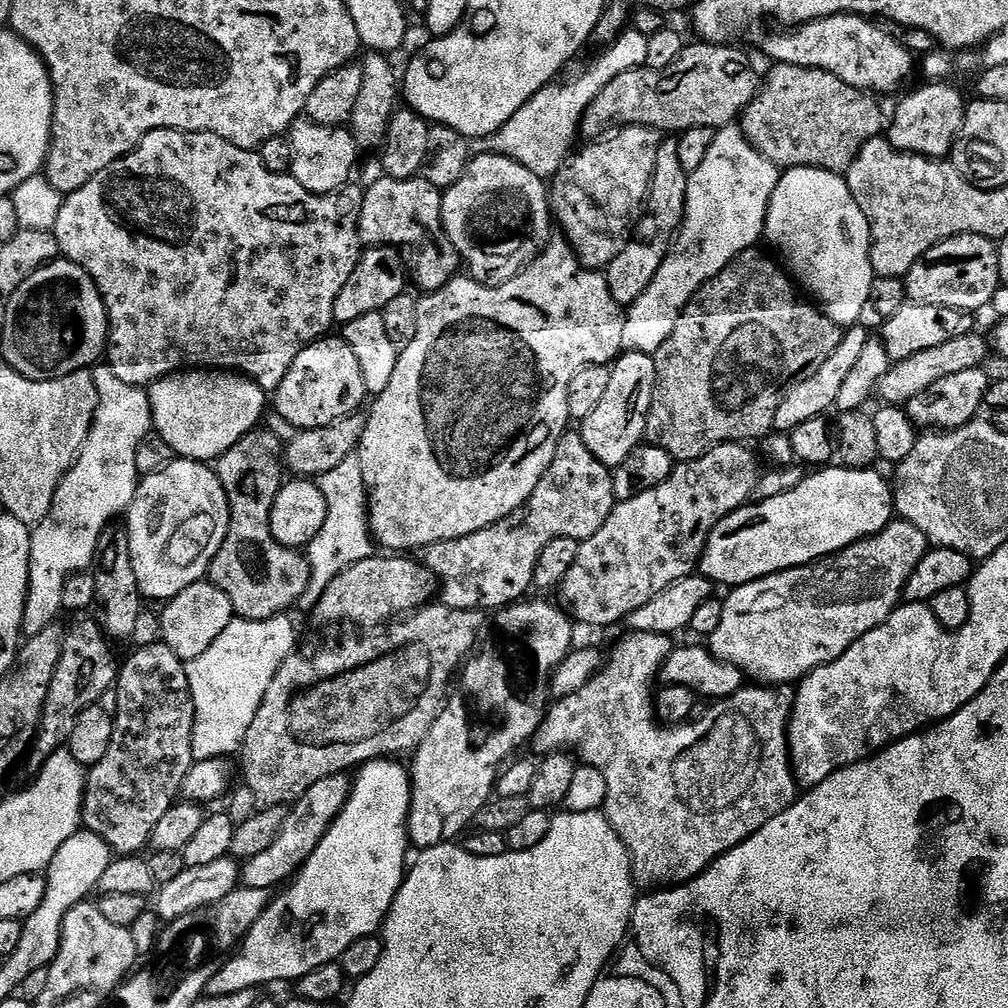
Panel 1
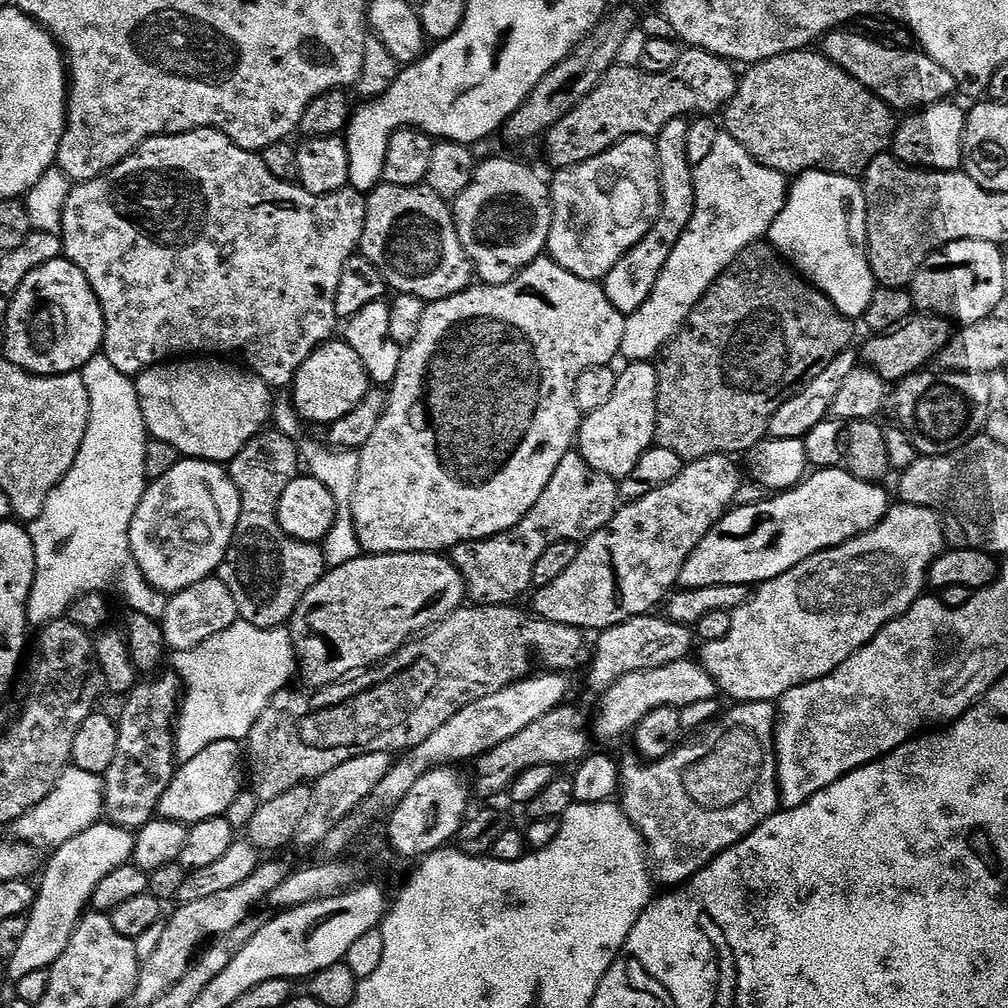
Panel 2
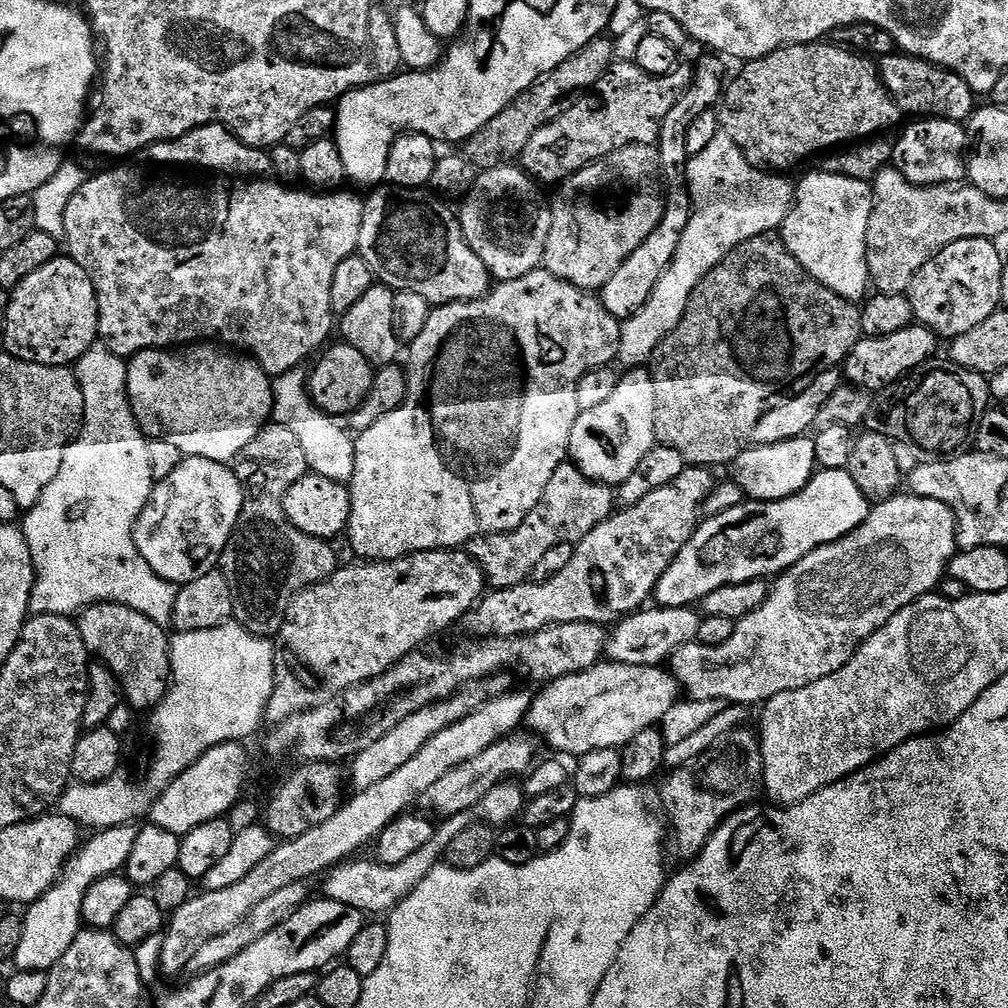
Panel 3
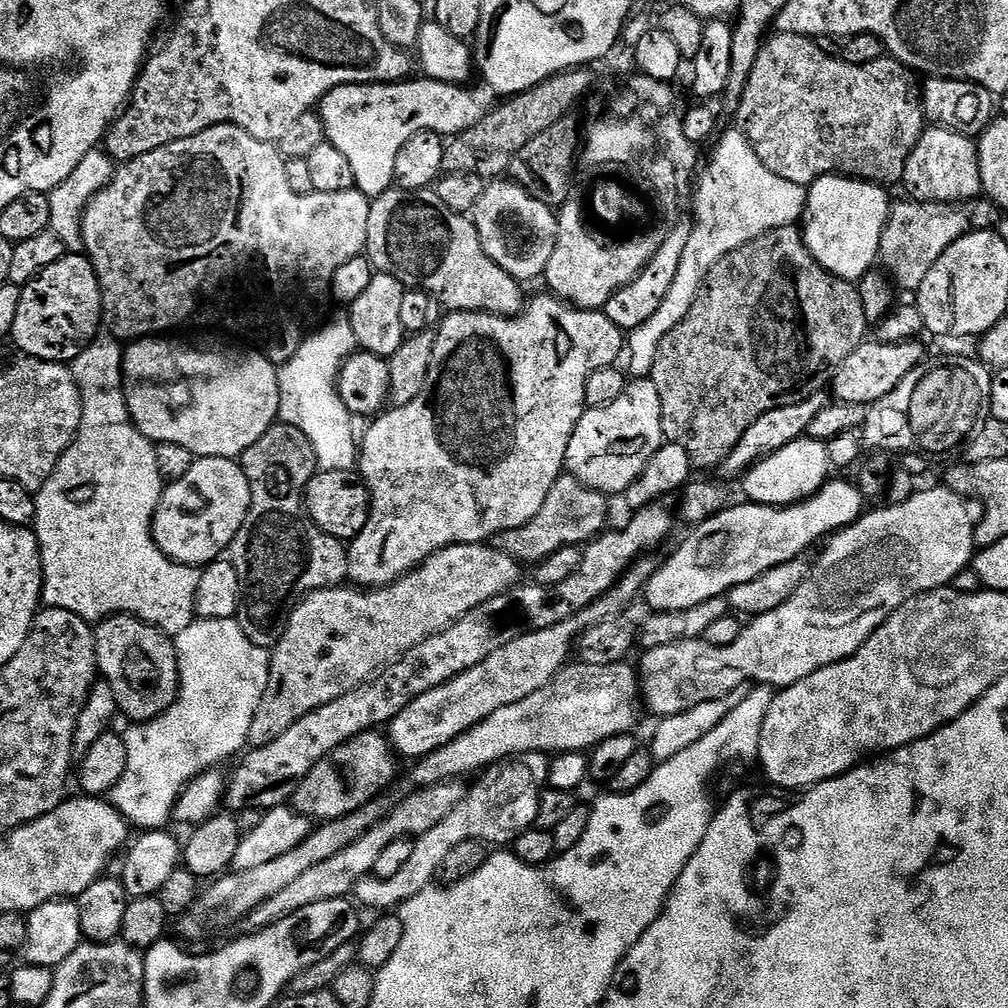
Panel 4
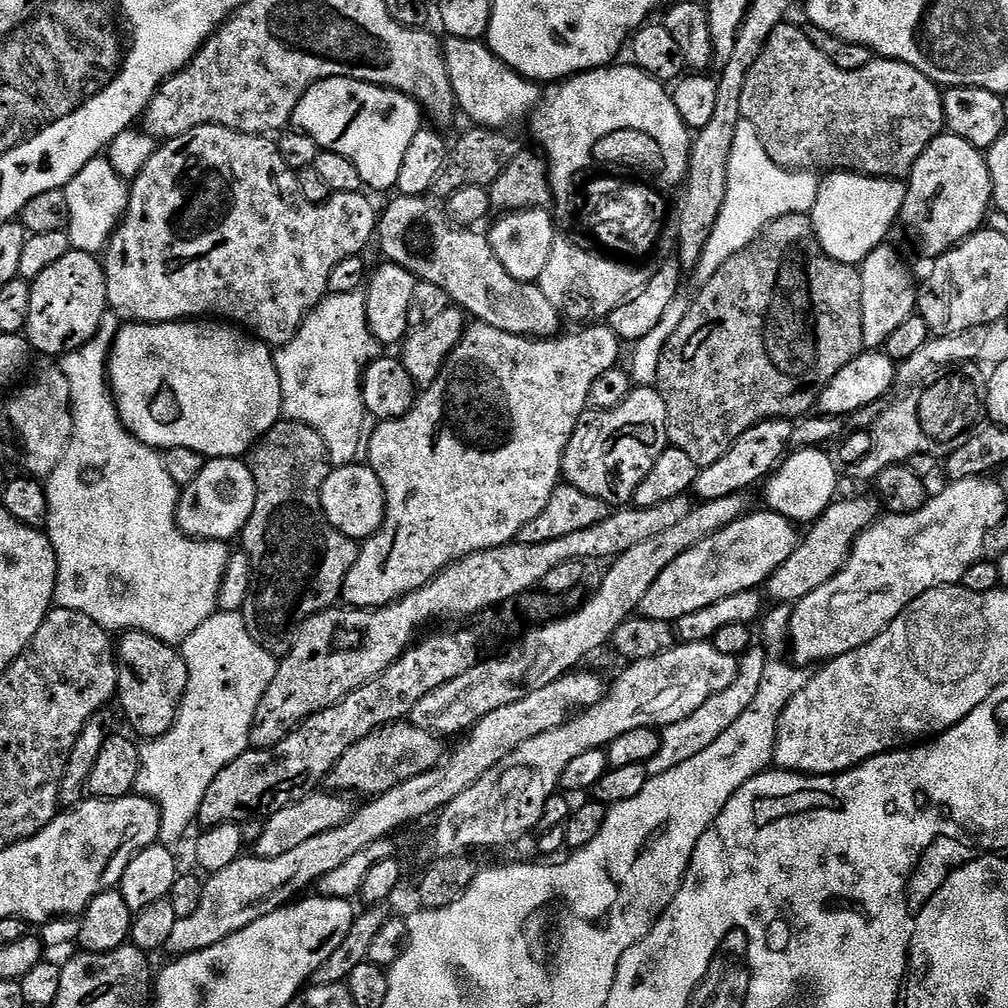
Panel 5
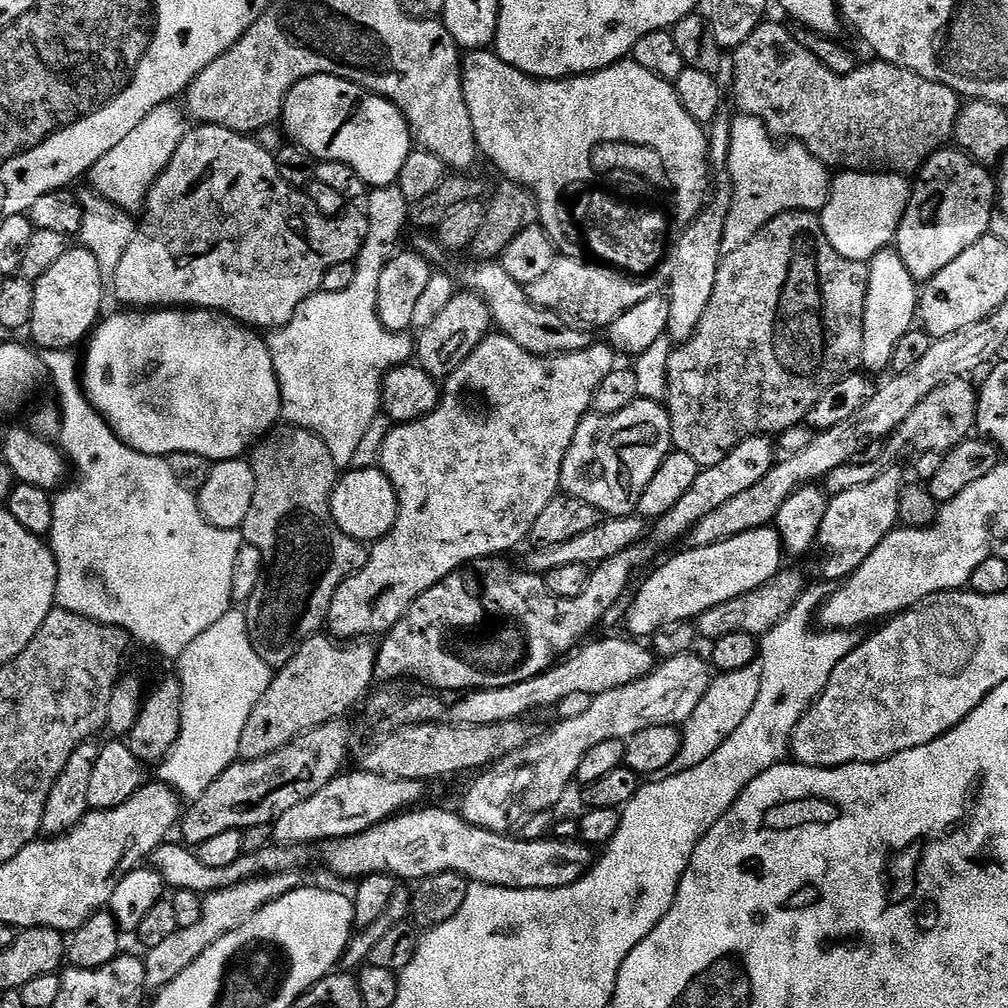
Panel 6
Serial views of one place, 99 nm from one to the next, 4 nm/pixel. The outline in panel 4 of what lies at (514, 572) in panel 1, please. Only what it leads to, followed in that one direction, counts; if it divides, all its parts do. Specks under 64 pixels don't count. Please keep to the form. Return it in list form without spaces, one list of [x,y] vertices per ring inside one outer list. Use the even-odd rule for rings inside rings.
[[[562,474],[556,479],[554,486],[550,486],[550,494],[546,494],[542,510],[538,510],[538,514],[534,514],[530,522],[493,536],[491,547],[505,552],[521,566],[535,566],[558,550],[587,545],[601,535],[606,528],[604,523],[608,520],[608,504],[609,497],[604,493],[578,482],[578,478]]]

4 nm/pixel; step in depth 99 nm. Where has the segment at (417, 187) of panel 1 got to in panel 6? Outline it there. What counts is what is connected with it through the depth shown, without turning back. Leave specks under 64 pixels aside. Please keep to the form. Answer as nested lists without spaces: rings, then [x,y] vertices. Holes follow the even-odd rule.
[[[476,262],[464,276],[463,287],[475,292],[485,302],[492,315],[492,323],[503,335],[508,336],[522,350],[535,356],[560,356],[563,352],[586,350],[594,342],[594,336],[567,324],[559,315],[559,311],[550,308],[539,308],[528,297],[525,285],[516,284],[510,274],[506,274],[503,263]]]

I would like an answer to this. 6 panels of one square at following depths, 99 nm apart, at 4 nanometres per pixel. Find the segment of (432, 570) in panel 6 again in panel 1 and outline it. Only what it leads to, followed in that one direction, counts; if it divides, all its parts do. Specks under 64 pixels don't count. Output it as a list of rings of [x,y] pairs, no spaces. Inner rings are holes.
[[[563,235],[549,236],[543,252],[510,282],[497,288],[487,288],[467,275],[457,275],[446,286],[417,299],[418,330],[410,346],[400,349],[398,366],[394,366],[394,378],[382,394],[371,401],[372,413],[367,413],[366,430],[360,439],[358,455],[362,462],[362,478],[368,491],[368,527],[375,543],[381,549],[396,554],[412,554],[412,551],[429,548],[432,544],[466,538],[478,530],[486,530],[494,522],[514,514],[534,494],[534,486],[542,482],[542,474],[554,462],[554,450],[570,428],[566,394],[570,394],[570,378],[586,366],[611,365],[622,352],[622,330],[626,319],[625,309],[610,294],[608,277],[603,271],[585,268],[572,255]]]

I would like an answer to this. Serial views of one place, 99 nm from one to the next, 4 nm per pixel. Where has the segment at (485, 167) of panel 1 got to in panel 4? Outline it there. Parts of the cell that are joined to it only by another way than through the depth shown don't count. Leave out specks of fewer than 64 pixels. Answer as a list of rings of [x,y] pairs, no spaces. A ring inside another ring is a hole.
[[[504,182],[489,183],[482,198],[478,198],[474,223],[478,238],[482,238],[482,250],[515,280],[527,282],[535,276],[536,279],[543,277],[558,238],[557,213],[538,202],[538,198],[534,198],[519,184],[500,183]]]

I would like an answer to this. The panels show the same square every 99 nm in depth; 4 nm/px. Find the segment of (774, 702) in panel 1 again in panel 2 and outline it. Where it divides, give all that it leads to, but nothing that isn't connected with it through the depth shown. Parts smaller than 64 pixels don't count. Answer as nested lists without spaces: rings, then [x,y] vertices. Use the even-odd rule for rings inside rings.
[[[660,614],[636,616],[613,628],[603,629],[597,635],[600,637],[594,640],[594,655],[590,660],[590,687],[596,688],[595,690],[607,690],[626,674],[666,666],[675,660],[685,659],[691,653],[688,651],[692,648],[692,640],[694,641],[693,629],[687,624],[675,624],[663,615],[656,615]],[[763,700],[749,704],[740,702],[735,706],[739,708],[740,716],[744,716],[744,724],[738,724],[734,728],[740,728],[754,738],[760,756],[754,780],[750,782],[744,796],[736,802],[724,808],[692,808],[692,804],[688,804],[688,796],[684,796],[684,788],[680,788],[680,760],[674,756],[645,762],[632,755],[633,757],[626,757],[620,764],[619,803],[630,822],[640,831],[655,879],[659,883],[661,880],[668,884],[664,886],[679,886],[691,880],[714,857],[721,856],[739,840],[745,840],[754,829],[762,826],[762,822],[781,811],[775,747],[777,705],[773,701]],[[561,706],[555,708],[550,714],[542,714],[542,718],[538,718],[538,722],[526,726],[526,730],[522,730],[518,734],[514,734],[514,738],[510,738],[506,742],[502,742],[498,746],[494,746],[489,752],[484,753],[475,761],[476,767],[476,788],[474,784],[474,792],[480,796],[496,796],[499,792],[507,793],[511,789],[516,777],[520,776],[526,770],[530,770],[530,766],[542,766],[543,764],[556,764],[560,760],[572,760],[571,762],[579,762],[589,755],[588,736],[583,732],[584,716],[576,708],[568,708],[569,706]],[[702,820],[708,822],[698,822]]]

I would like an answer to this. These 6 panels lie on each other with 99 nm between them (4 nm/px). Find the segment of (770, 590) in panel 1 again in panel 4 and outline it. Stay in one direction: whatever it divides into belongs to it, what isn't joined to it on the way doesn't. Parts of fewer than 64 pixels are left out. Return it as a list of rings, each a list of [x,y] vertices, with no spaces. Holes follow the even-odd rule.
[[[946,486],[928,488],[925,492],[916,490],[913,491],[911,498],[898,506],[865,511],[860,519],[854,521],[848,528],[841,528],[839,532],[835,533],[835,535],[823,545],[825,548],[824,553],[820,556],[820,561],[818,561],[817,564],[813,563],[811,565],[808,577],[804,579],[802,586],[798,586],[798,590],[794,590],[794,594],[790,599],[786,602],[782,602],[782,606],[778,606],[778,610],[770,610],[770,614],[762,614],[761,616],[755,617],[751,623],[744,627],[742,634],[738,638],[738,642],[730,642],[730,646],[710,646],[701,638],[698,640],[683,640],[682,642],[671,644],[670,646],[658,646],[657,648],[647,649],[647,651],[643,653],[645,655],[644,661],[638,664],[638,675],[642,681],[643,707],[645,704],[645,706],[656,715],[656,718],[682,715],[683,712],[690,711],[696,706],[701,706],[704,702],[720,699],[724,695],[730,694],[735,687],[742,686],[743,684],[767,686],[773,690],[789,688],[798,682],[802,682],[802,678],[810,678],[810,674],[814,674],[826,666],[837,664],[846,658],[850,658],[903,604],[907,602],[907,600],[914,598],[919,592],[929,592],[935,588],[951,585],[955,576],[971,565],[974,559],[974,553],[978,548],[976,542],[976,527],[980,525],[981,515],[982,505],[979,500],[960,496],[957,492],[951,492]]]

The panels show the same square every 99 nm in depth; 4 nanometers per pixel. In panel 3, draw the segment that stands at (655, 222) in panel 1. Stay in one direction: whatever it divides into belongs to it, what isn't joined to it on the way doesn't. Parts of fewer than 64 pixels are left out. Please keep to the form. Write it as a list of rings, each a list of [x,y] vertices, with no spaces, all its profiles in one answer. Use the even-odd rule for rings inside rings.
[[[716,54],[704,55],[708,56],[702,57],[697,64],[694,64],[692,83],[684,91],[682,98],[678,98],[674,110],[670,110],[670,114],[666,114],[664,129],[660,131],[658,148],[663,159],[665,156],[674,167],[680,168],[680,172],[676,168],[672,168],[668,172],[668,180],[672,183],[672,193],[667,193],[664,217],[660,220],[660,225],[654,230],[654,234],[650,234],[650,238],[646,238],[646,242],[642,242],[642,246],[638,246],[638,250],[634,250],[634,254],[630,254],[630,258],[626,258],[622,262],[622,266],[618,266],[614,278],[610,278],[610,282],[606,282],[606,286],[599,293],[604,308],[611,316],[616,317],[621,322],[636,312],[640,312],[642,306],[646,306],[650,294],[654,294],[658,282],[672,264],[672,259],[682,242],[682,234],[686,230],[694,211],[692,193],[688,187],[688,177],[681,171],[686,164],[688,128],[694,122],[694,118],[698,118],[698,114],[713,111],[721,103],[726,91],[725,61]]]

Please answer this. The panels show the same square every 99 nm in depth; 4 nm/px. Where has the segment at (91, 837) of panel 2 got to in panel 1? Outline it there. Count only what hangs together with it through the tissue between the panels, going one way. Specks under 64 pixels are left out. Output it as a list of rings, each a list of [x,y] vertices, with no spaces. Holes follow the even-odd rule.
[[[77,830],[73,836],[66,838],[46,869],[46,898],[42,898],[42,906],[38,906],[38,910],[34,910],[34,914],[24,921],[22,946],[18,946],[18,950],[3,961],[6,971],[27,974],[51,964],[58,954],[66,914],[70,914],[74,906],[85,903],[91,897],[88,895],[99,889],[102,874],[112,859],[114,853],[111,846],[93,832]]]

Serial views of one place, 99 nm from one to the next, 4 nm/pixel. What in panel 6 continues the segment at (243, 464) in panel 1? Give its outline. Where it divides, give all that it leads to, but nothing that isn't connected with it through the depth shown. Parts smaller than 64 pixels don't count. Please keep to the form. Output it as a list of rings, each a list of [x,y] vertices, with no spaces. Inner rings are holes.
[[[280,426],[268,433],[251,449],[250,463],[254,470],[254,502],[250,502],[250,514],[246,514],[243,527],[247,528],[280,528],[280,533],[272,532],[268,536],[268,540],[272,544],[276,544],[276,549],[272,552],[273,564],[270,563],[263,569],[260,580],[257,582],[256,589],[250,594],[246,603],[246,615],[248,617],[248,633],[250,634],[250,642],[254,646],[254,650],[258,650],[258,658],[262,658],[262,662],[266,662],[268,667],[273,670],[279,670],[284,667],[286,662],[290,662],[290,658],[294,658],[294,654],[310,637],[317,635],[325,627],[328,611],[332,605],[334,594],[338,590],[338,586],[342,586],[342,582],[347,576],[353,576],[358,570],[362,570],[362,566],[368,561],[369,549],[363,543],[354,538],[350,538],[344,531],[340,529],[334,522],[332,517],[332,491],[338,479],[338,469],[334,458],[330,454],[330,450],[326,446],[326,442],[321,436],[315,432],[309,432],[306,428],[298,428],[295,426]]]

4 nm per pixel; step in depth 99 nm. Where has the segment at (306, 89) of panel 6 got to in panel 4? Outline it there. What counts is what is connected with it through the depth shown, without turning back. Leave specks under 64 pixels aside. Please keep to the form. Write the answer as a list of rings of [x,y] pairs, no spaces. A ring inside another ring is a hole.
[[[409,78],[395,84],[343,84],[320,99],[318,111],[324,123],[327,143],[338,146],[338,150],[346,154],[354,170],[356,187],[370,198],[378,197],[393,187],[394,158],[398,158],[398,150],[402,150],[416,132],[437,132],[442,137],[451,138],[480,121],[481,109],[448,108],[449,85],[427,78],[416,79]]]

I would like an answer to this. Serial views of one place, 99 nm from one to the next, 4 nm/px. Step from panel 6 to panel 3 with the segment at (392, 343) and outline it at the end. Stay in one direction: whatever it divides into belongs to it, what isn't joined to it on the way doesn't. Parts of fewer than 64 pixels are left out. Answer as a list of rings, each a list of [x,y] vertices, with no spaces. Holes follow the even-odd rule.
[[[303,371],[287,372],[275,377],[272,386],[271,419],[277,424],[286,426],[286,430],[294,433],[298,442],[302,442],[302,451],[306,454],[309,469],[322,478],[330,478],[339,484],[348,484],[354,474],[354,454],[356,441],[353,433],[344,428],[339,419],[328,415],[323,409],[316,407],[312,401],[309,385]]]

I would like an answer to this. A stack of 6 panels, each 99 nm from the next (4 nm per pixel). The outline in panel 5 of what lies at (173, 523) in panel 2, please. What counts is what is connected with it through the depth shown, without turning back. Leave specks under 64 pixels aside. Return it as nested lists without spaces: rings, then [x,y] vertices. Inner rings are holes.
[[[209,459],[204,465],[202,474],[190,482],[180,493],[180,501],[176,503],[176,522],[184,535],[193,540],[232,542],[232,539],[243,533],[250,514],[254,514],[254,502],[256,501],[256,487],[254,486],[254,474],[248,468],[243,459],[231,460]]]

